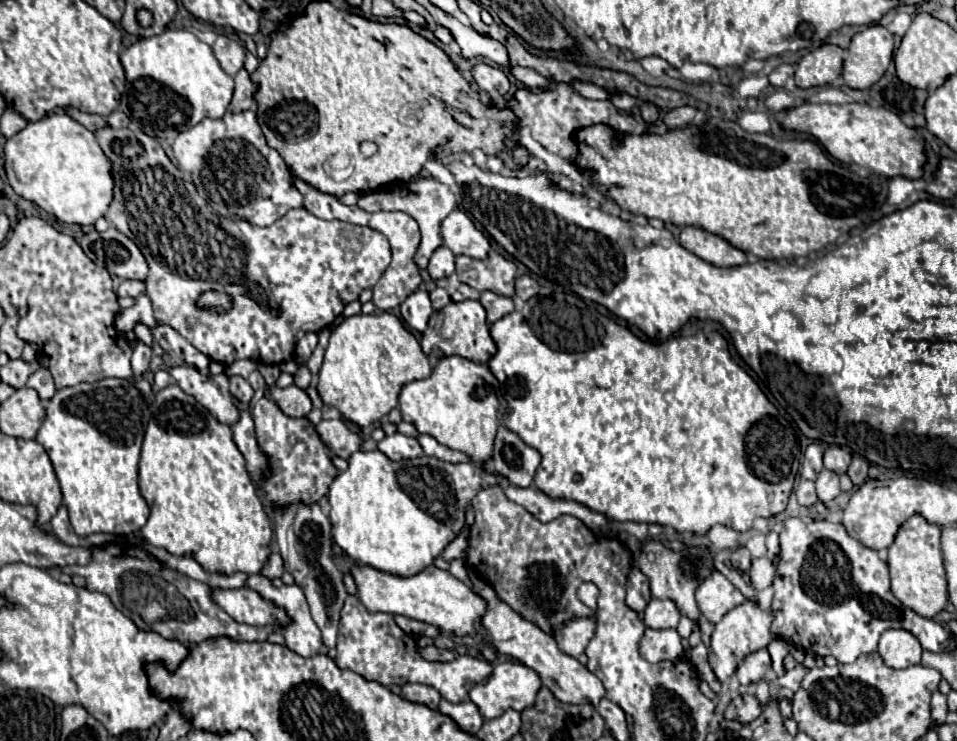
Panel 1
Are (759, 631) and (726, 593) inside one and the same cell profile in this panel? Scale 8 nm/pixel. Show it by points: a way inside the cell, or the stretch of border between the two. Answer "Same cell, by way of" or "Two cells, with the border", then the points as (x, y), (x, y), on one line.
Two cells, with the border (715, 624), (719, 623), (719, 621), (721, 621), (721, 619), (729, 611), (732, 611), (735, 607), (738, 607), (739, 605), (745, 603), (746, 600)

